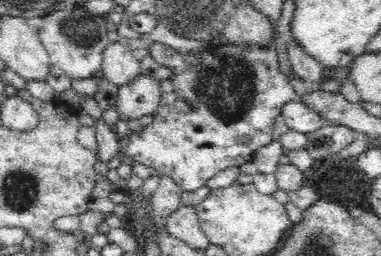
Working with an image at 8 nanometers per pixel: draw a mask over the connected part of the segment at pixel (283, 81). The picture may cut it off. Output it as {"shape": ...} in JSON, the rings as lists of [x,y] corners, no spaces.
{"shape":[[[152,43],[148,46],[148,53],[156,59],[156,62],[160,66],[168,68],[171,72],[171,76],[158,80],[161,90],[161,99],[158,108],[153,114],[153,121],[139,132],[131,131],[127,136],[117,137],[119,150],[122,151],[124,155],[132,158],[132,161],[144,164],[150,169],[156,170],[158,175],[172,178],[183,193],[198,191],[200,187],[205,186],[206,182],[219,171],[222,172],[228,168],[240,167],[246,163],[250,163],[260,147],[267,145],[270,141],[274,141],[273,126],[276,117],[282,112],[282,107],[287,102],[296,100],[294,89],[289,83],[288,77],[286,77],[286,75],[282,73],[282,69],[280,69],[276,44],[268,45],[265,49],[258,47],[258,45],[252,45],[251,48],[244,48],[238,44],[221,44],[216,48],[211,48],[201,53],[180,53],[167,44]]]}

